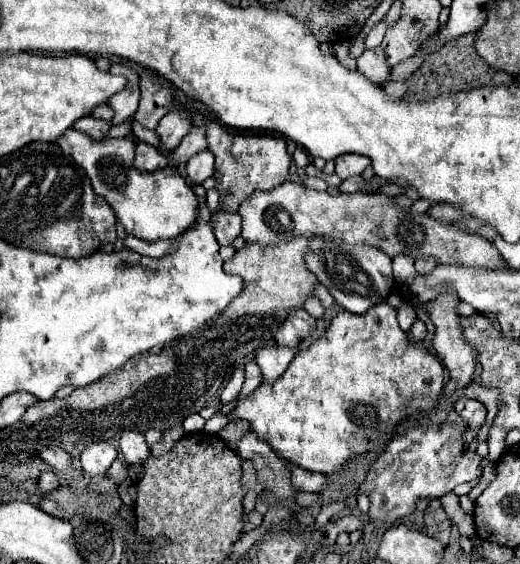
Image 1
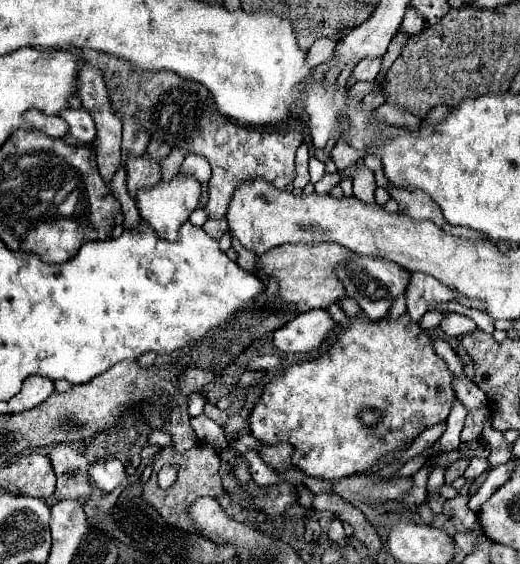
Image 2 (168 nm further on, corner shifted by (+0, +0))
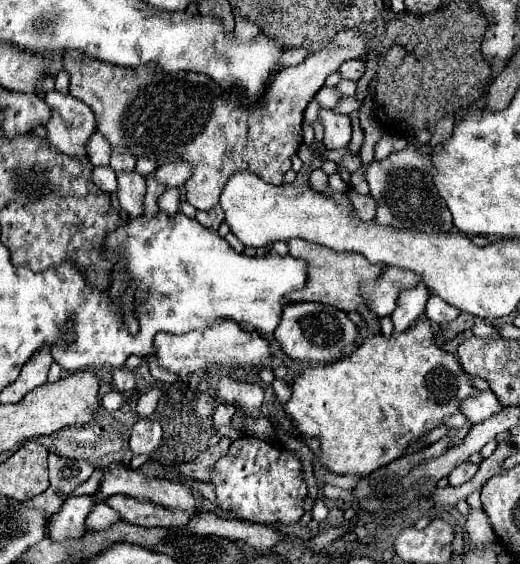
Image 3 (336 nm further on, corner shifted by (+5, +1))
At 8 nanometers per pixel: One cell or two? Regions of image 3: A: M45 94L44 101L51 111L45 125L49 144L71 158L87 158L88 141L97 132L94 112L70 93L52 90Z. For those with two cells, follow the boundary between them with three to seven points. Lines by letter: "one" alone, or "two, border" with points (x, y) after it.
A: one

